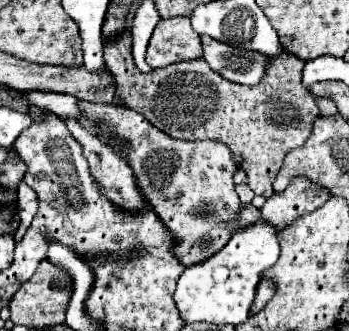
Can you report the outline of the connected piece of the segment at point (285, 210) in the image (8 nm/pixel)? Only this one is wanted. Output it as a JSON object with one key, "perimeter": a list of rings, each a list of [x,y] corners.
{"perimeter":[[[294,178],[294,182],[282,192],[274,194],[260,208],[262,220],[274,226],[278,232],[286,230],[300,214],[308,214],[320,208],[328,200],[328,190],[312,186],[306,178]]]}

